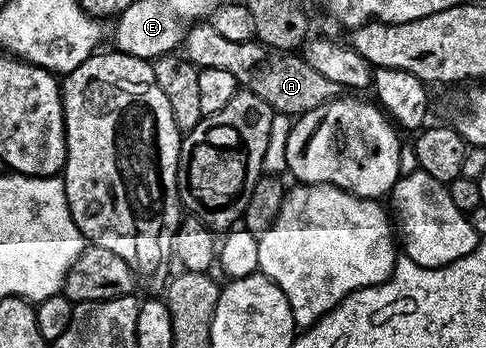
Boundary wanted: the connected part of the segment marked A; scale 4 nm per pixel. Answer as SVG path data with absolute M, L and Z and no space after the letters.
M194 22L186 28L184 55L199 69L229 70L232 78L236 78L239 89L256 94L256 98L268 102L275 113L291 118L316 110L316 106L324 106L329 100L337 100L344 92L336 82L324 78L324 74L317 70L312 70L312 66L308 66L301 55L275 52L253 38L244 42L232 42L222 37L217 30L212 30L208 22Z

